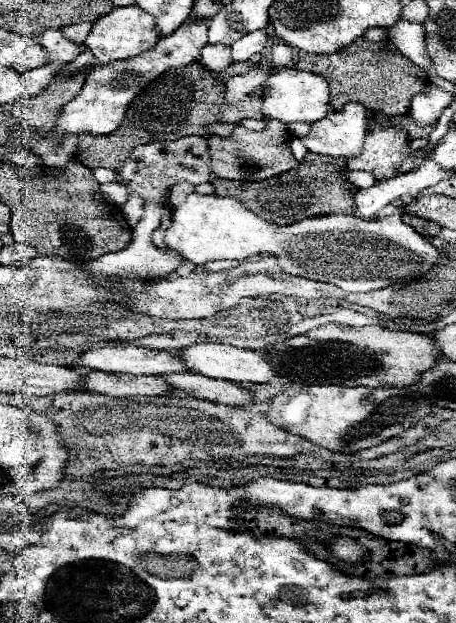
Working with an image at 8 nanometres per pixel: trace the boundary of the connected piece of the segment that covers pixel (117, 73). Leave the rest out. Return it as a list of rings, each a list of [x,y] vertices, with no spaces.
[[[189,17],[173,35],[161,37],[155,51],[149,51],[149,55],[139,55],[137,59],[127,59],[121,63],[109,63],[109,67],[95,67],[85,75],[85,83],[79,95],[63,107],[63,113],[59,115],[55,129],[63,129],[73,135],[79,133],[109,135],[121,125],[131,99],[139,95],[139,91],[147,83],[151,83],[169,69],[197,63],[201,49],[205,45],[207,45],[207,19]]]

